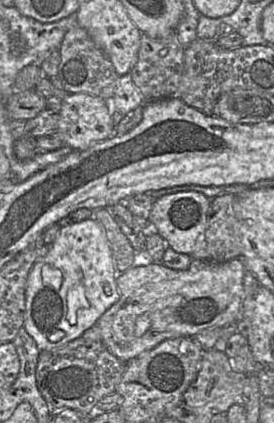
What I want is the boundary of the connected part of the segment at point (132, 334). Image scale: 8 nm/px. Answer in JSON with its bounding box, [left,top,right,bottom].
[97,258,245,362]

